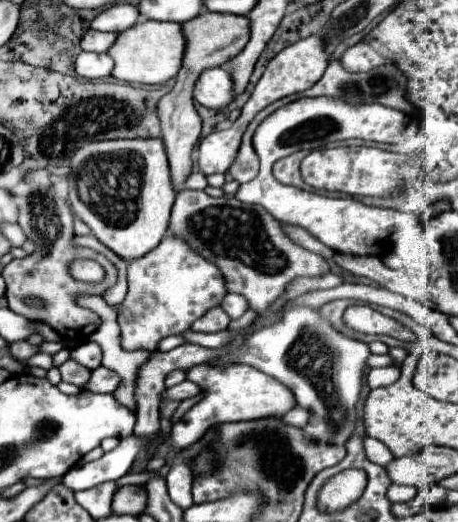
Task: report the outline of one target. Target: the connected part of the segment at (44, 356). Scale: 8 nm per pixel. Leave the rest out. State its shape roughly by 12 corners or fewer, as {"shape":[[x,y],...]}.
{"shape":[[38,353],[32,361],[23,361],[28,367],[54,367],[52,355]]}

